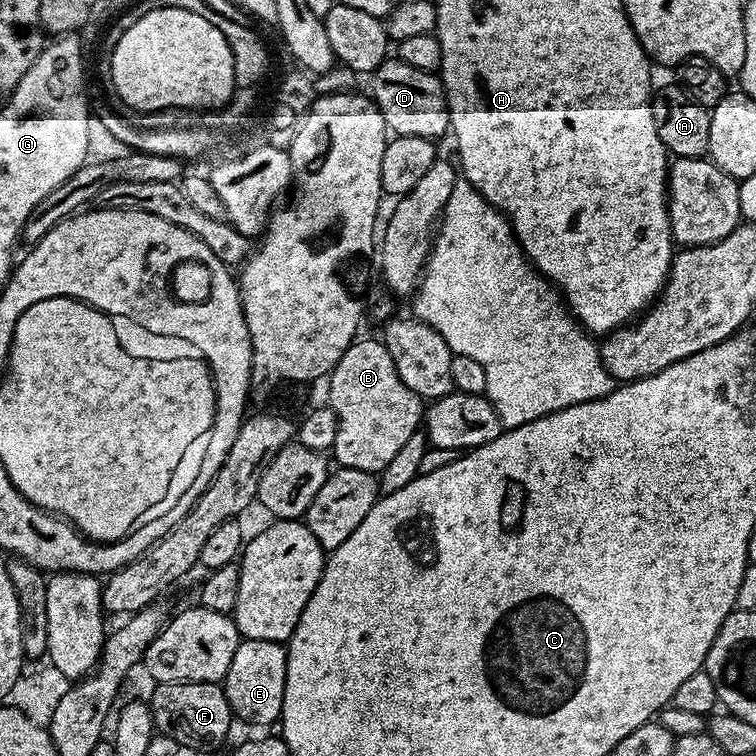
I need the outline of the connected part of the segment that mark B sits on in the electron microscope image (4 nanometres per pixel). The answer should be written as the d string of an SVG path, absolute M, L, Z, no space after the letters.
M357 338L352 345L344 351L342 358L332 367L327 377L328 400L327 407L334 410L338 418L338 438L334 438L334 446L331 455L336 456L335 463L341 468L353 468L378 474L391 462L394 454L398 454L410 434L421 431L424 413L426 411L425 401L421 400L402 378L398 378L398 370L394 370L394 358L386 350L383 339L363 340Z

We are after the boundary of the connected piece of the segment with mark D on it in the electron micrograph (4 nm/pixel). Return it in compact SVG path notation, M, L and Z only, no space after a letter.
M399 58L383 60L370 74L372 80L371 99L376 101L376 108L382 114L384 125L388 127L389 133L397 136L417 136L435 141L436 136L449 131L448 123L448 97L444 94L444 81L439 75L426 70L417 70L415 66L406 66Z

